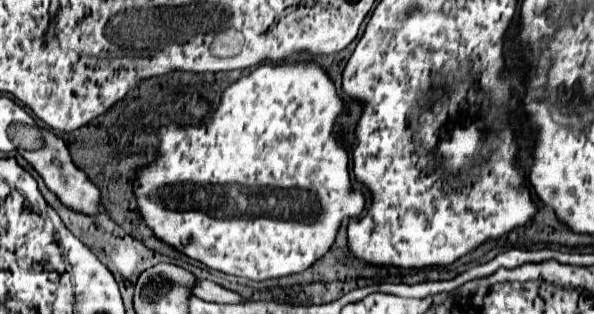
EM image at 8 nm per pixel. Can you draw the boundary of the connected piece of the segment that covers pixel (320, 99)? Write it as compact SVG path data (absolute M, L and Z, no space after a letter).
M297 61L297 63L279 63L279 65L260 65L247 76L239 78L222 94L219 106L213 111L210 119L203 125L177 126L171 117L163 115L159 119L159 129L151 127L151 131L159 137L155 161L139 167L137 179L133 183L133 195L137 201L137 209L145 225L154 232L161 243L173 247L189 259L199 261L201 265L221 271L225 275L243 277L251 283L261 283L267 279L279 279L295 273L303 273L315 261L319 261L335 243L337 231L345 219L359 217L365 209L365 197L361 191L353 189L349 179L349 143L341 143L335 137L335 123L341 115L347 115L349 109L345 101L337 95L337 89L329 77L329 73L317 61Z

